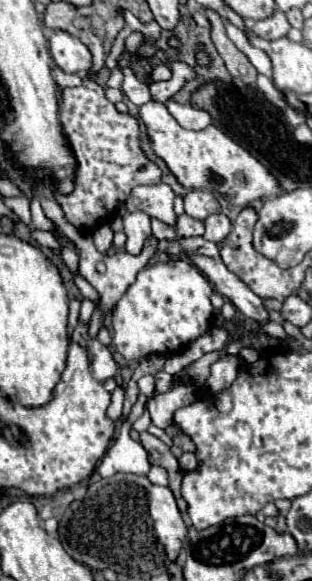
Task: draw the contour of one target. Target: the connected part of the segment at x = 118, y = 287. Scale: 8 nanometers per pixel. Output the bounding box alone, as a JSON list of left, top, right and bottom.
[33,183,157,339]

